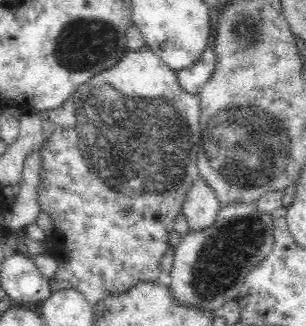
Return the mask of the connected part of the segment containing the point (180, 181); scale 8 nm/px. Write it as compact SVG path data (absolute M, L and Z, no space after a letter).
M145 46L138 51L125 51L125 54L122 54L122 58L113 67L106 68L92 76L81 87L77 87L77 90L59 108L47 112L46 117L52 122L54 130L49 138L45 137L45 142L39 150L42 164L39 176L41 182L37 186L37 195L39 195L39 210L47 212L54 224L53 235L49 237L54 242L50 254L59 261L59 268L57 268L55 276L49 279L51 292L75 288L85 296L87 303L93 306L103 298L126 292L138 283L158 281L162 271L161 260L171 245L170 235L174 232L175 219L182 214L182 204L187 191L199 178L198 149L203 142L200 110L198 95L185 92L179 85L177 73L163 63L149 47Z

